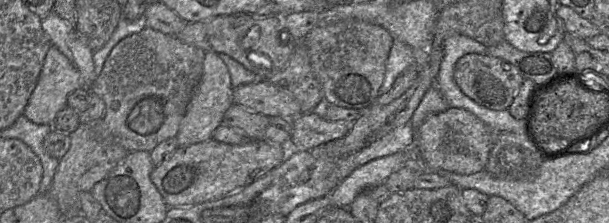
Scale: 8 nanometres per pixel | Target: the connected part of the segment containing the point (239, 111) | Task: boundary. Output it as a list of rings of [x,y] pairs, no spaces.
[[[232,104],[225,112],[222,124],[243,131],[249,139],[265,139],[269,117]]]

